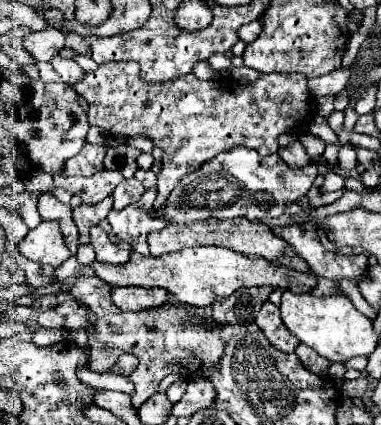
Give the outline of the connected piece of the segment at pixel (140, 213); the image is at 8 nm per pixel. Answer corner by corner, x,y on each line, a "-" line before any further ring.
157,188
148,190
140,202
132,204
130,208
124,208
122,212
112,210
110,216
106,218
116,236
128,244
132,244
132,250
142,254
142,256
150,256
148,252
148,244
146,244
146,236
152,230
162,230
166,228
170,222
164,218
156,218
152,216
152,202
154,196
157,196

